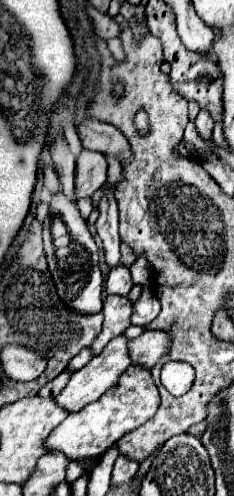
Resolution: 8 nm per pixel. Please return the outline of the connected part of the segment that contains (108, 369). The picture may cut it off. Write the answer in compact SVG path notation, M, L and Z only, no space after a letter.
M119 336L119 338L113 338L105 350L91 358L91 362L87 366L83 366L79 372L71 374L67 386L61 390L61 394L57 394L53 400L57 406L61 406L63 410L67 410L69 414L73 412L79 412L83 406L87 406L89 402L95 402L101 394L105 394L113 384L115 380L119 380L119 376L129 368L131 364L131 358L129 358L129 350L127 350L127 338L125 336Z

